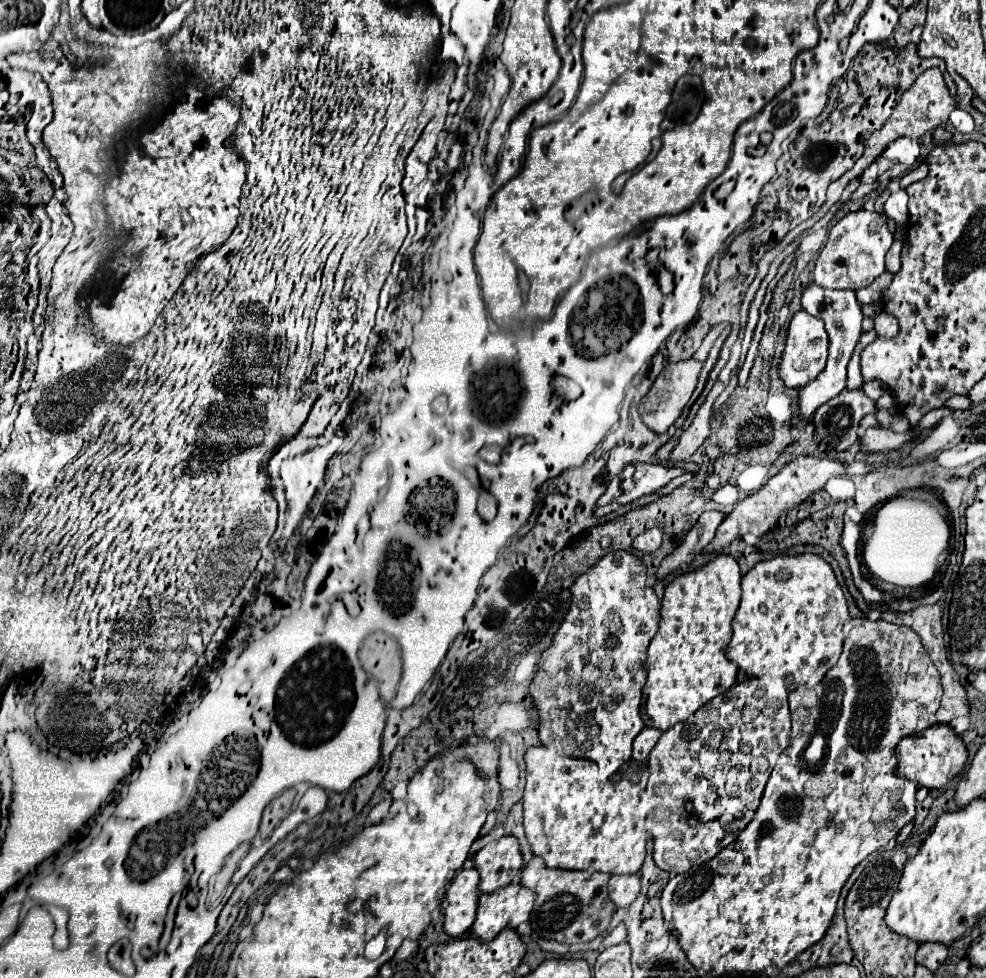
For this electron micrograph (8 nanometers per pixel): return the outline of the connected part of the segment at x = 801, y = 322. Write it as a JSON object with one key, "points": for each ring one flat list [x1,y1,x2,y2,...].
{"points":[[800,310,794,314,790,328,788,328,788,338,786,338,786,348,780,360,780,378,788,388,802,388,808,382,812,382,826,364,828,358,828,334,824,330,824,322,810,316,808,312]]}

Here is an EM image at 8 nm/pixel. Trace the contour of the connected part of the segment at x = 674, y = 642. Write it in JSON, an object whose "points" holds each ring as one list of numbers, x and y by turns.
{"points":[[718,556,696,572,676,576,666,586,658,632,648,646,648,658,644,664,646,684,642,688,642,696,644,696,646,716,648,716,648,720,644,720,646,726,652,726,664,732,672,728,674,724,686,720,690,714,694,714,698,708,702,708,706,702,710,702,718,694,726,692,736,682,738,668,736,664,730,664,726,660,724,650,732,636,730,622,736,616,740,594,742,594,740,578,742,578,740,566,732,556]]}

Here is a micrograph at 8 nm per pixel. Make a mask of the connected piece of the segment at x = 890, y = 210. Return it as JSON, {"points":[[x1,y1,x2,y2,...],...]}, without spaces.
{"points":[[896,190,896,192,890,194,890,198,888,198,886,204,884,204,884,214,886,214,886,218,894,220,898,228,904,228,906,222,908,222,906,202,908,202,906,192,904,192,904,190]]}

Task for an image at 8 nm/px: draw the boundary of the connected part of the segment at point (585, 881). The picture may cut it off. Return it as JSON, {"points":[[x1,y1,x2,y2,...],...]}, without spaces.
{"points":[[534,856,522,870,520,876,520,886,530,888,536,892,536,900,534,900,534,908,532,908,532,916,530,916,530,926,532,930,544,938,544,940,556,940,562,944,576,944,576,942,590,942,596,936,600,936,608,924,610,918,614,914,614,904,608,898,608,880,610,874,600,874,600,872,588,872,588,870,550,870,544,866,544,862]]}

